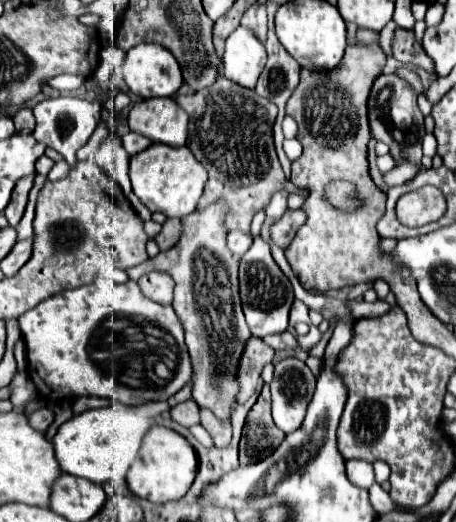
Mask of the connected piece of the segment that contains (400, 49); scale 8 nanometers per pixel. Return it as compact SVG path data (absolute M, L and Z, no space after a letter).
M396 29L396 37L394 37L394 57L404 63L404 65L416 65L426 69L428 73L434 73L434 63L432 59L428 59L428 55L424 55L424 49L418 45L414 31L406 31L406 29Z

